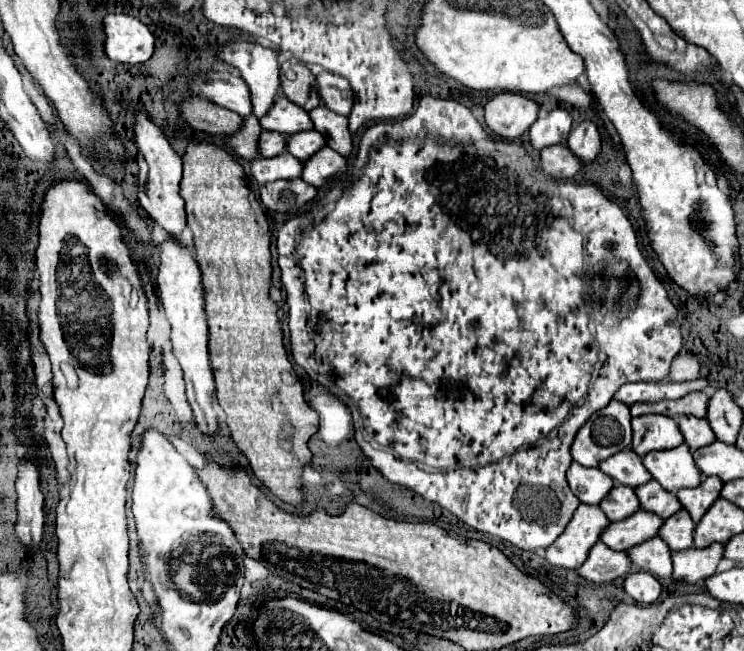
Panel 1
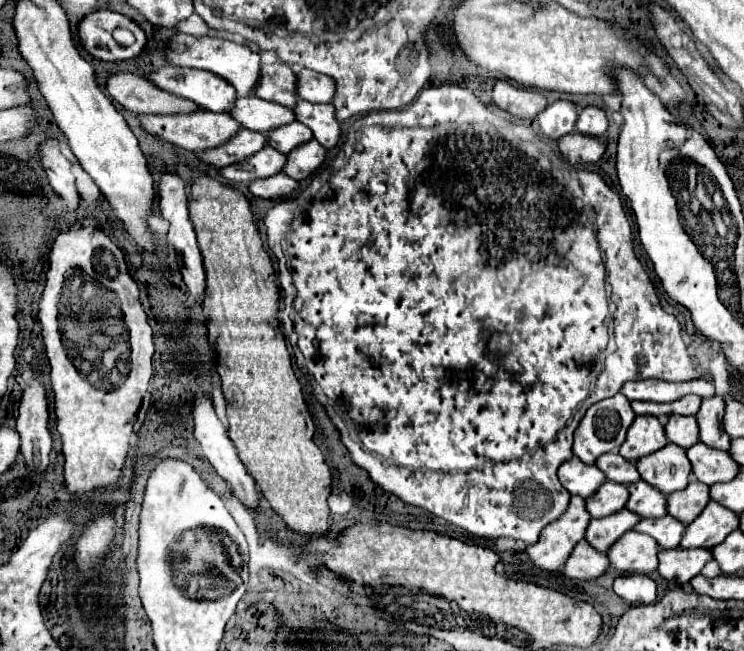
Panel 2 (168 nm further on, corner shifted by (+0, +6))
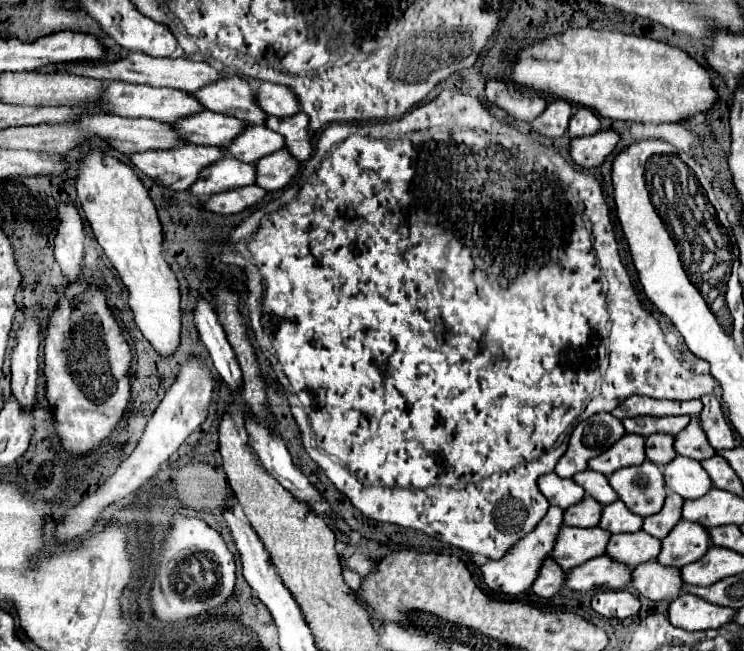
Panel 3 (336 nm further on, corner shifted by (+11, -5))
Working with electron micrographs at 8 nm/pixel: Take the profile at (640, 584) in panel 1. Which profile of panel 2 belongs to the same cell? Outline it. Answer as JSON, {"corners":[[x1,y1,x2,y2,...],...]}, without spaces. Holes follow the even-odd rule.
{"corners":[[621,575,613,583,613,591,629,603,653,603,657,599,657,585,647,575]]}

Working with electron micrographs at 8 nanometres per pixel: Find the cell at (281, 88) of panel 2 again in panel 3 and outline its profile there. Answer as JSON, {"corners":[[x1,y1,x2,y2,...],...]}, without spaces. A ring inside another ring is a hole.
{"corners":[[226,76,216,80,196,92,190,92,206,110,234,116,248,124,262,124,266,120,264,112,252,104,252,88,240,76]]}

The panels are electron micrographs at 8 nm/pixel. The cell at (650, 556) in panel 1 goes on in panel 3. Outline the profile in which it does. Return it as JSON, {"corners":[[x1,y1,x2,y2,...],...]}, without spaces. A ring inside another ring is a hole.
{"corners":[[608,556,592,558,578,568,572,568,566,574,564,586,572,592,590,592,592,586,608,588,608,590,620,590,626,584,630,584,630,568,624,568,624,564,616,564,608,560]]}

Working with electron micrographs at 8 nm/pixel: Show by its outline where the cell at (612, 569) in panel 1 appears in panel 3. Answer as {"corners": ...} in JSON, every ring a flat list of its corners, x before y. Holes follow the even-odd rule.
{"corners":[[544,560,530,590,540,598,552,598,562,588,564,576,564,570,554,560]]}

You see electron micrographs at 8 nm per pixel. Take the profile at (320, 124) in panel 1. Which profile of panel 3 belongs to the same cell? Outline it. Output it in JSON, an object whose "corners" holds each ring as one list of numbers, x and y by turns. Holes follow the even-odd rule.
{"corners":[[296,112,294,116,286,116,286,118,268,116,264,126,284,136,284,148,298,162,306,162,312,156,310,134,308,134,308,116,304,116,304,112]]}

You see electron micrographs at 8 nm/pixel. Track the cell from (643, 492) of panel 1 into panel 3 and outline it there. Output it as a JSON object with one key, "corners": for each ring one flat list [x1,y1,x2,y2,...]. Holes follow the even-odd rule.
{"corners":[[616,500,608,506,602,508,602,516,598,522,598,528,610,532,610,534,620,534,620,532,638,532,642,524,642,516,636,516,624,508,622,500]]}

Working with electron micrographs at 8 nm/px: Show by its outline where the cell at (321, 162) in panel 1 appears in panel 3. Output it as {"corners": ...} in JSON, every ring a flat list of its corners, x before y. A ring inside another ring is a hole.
{"corners":[[278,150,264,158,260,158,256,164,256,184,264,188,266,192,278,192,290,184,290,180,298,172,298,160,292,160,288,152]]}

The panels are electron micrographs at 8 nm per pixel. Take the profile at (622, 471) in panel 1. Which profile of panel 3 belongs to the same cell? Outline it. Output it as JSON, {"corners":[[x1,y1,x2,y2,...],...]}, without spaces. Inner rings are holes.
{"corners":[[584,470,576,476,572,476,572,480,582,486,586,490,586,494,590,494,596,502,600,502,602,506,612,504,616,500,616,492,612,492,612,486,608,486,608,478,604,478,604,474,596,474,592,470]]}

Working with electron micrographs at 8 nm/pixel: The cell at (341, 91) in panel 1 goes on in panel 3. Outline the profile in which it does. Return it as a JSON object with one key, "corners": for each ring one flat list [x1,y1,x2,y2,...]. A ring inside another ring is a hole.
{"corners":[[262,82,254,92,256,104,266,112,268,116,290,116,292,112,300,110,300,104,296,104,296,96,288,92,288,88,280,84,268,84]]}

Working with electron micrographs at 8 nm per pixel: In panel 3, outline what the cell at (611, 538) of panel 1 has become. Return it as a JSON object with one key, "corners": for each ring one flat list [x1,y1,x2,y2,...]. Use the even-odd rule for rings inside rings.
{"corners":[[562,526,556,544,550,552,550,558,568,572,596,556,602,556,608,546,608,532,600,532,600,528,568,528]]}

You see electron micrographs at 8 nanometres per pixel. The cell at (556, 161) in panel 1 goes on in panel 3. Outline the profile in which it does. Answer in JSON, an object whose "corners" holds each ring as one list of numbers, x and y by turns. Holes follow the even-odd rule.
{"corners":[[600,130,592,136,572,140,570,154,578,166,594,168,606,160,606,156,616,148,618,140,620,134,616,130]]}

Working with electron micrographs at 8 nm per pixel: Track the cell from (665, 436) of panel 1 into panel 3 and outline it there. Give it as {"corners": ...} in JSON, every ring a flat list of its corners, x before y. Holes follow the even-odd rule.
{"corners":[[624,434,606,452,588,460,588,468,594,470,594,472,600,472,604,476,610,476,618,468,638,466,644,460,646,460,646,456,644,456,644,438,636,436,636,434]]}

